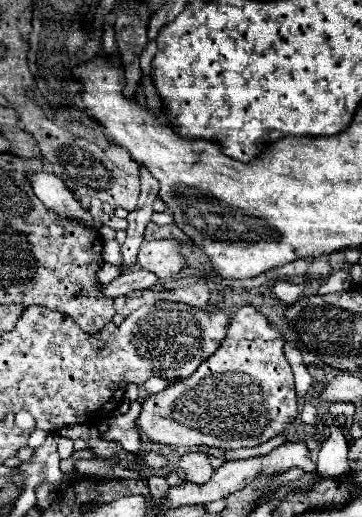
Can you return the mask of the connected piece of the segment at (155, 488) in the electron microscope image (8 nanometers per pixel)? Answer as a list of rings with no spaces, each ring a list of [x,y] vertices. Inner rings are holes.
[[[151,476],[147,484],[149,484],[149,490],[151,490],[151,496],[155,496],[155,498],[165,498],[165,494],[167,494],[167,490],[169,490],[169,484],[165,477]]]

